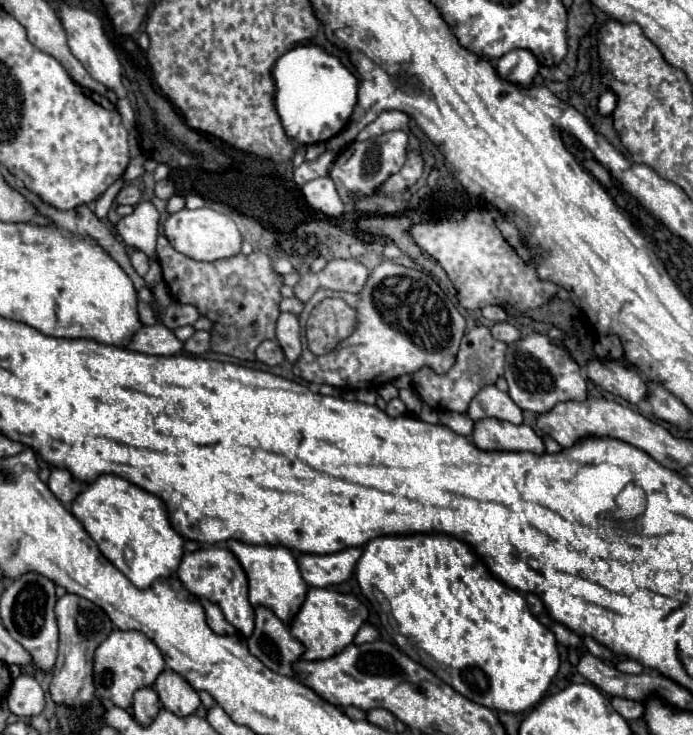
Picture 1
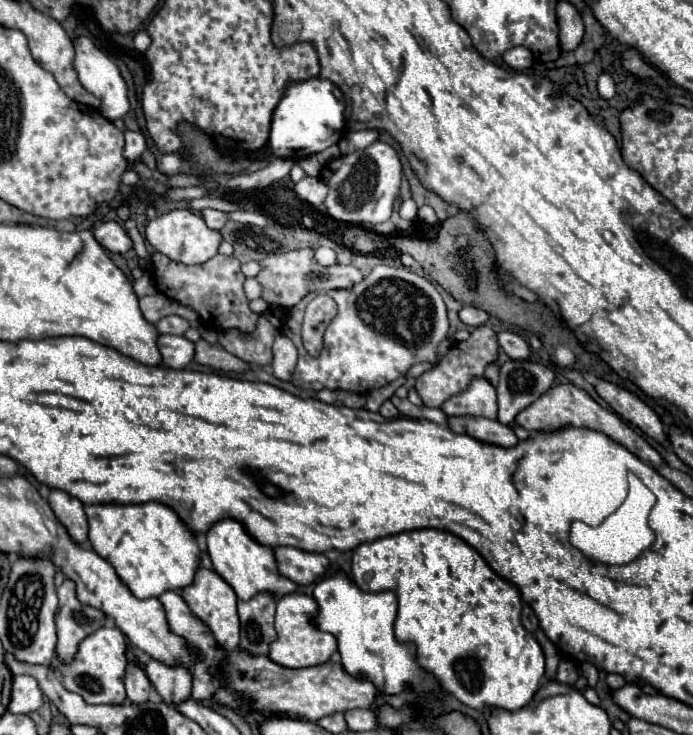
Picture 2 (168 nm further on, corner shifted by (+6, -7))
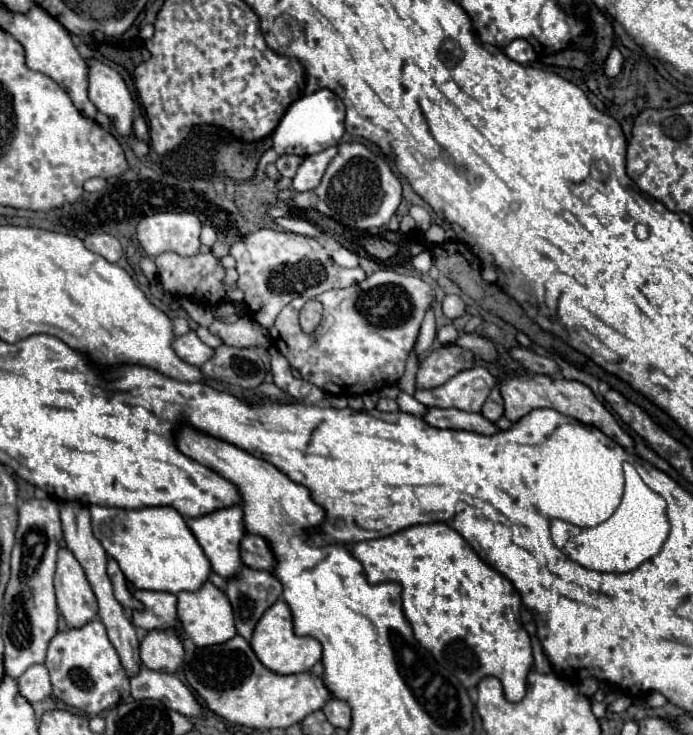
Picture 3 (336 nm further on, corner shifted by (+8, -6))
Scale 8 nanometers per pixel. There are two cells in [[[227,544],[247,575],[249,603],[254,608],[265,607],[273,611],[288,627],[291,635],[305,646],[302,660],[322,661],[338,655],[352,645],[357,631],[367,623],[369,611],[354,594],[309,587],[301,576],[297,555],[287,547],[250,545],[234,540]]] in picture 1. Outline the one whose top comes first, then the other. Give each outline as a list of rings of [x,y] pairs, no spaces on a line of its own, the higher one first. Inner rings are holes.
[[[228,541],[230,549],[243,567],[248,579],[248,599],[251,606],[265,607],[290,629],[295,615],[305,602],[308,583],[301,576],[297,555],[287,547],[250,545],[242,541]]]
[[[310,586],[305,602],[295,615],[289,630],[291,635],[305,646],[302,660],[322,661],[338,655],[345,647],[352,645],[357,631],[367,623],[368,617],[369,611],[365,603],[354,594]]]

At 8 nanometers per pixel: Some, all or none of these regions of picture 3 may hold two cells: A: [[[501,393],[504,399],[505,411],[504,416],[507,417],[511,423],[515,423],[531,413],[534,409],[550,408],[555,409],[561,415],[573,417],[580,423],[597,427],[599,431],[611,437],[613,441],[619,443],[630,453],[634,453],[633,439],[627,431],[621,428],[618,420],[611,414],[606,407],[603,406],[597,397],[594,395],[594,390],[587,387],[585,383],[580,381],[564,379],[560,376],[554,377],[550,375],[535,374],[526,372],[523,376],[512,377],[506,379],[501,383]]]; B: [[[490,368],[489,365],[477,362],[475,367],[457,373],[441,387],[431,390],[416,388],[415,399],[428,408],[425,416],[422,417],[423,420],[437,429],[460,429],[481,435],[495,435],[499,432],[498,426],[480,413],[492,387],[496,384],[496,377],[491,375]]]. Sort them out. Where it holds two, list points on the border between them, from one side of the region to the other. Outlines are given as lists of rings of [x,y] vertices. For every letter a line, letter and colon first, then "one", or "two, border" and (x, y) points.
A: one
B: two, border (428, 408), (431, 406), (440, 408), (453, 407), (479, 413)

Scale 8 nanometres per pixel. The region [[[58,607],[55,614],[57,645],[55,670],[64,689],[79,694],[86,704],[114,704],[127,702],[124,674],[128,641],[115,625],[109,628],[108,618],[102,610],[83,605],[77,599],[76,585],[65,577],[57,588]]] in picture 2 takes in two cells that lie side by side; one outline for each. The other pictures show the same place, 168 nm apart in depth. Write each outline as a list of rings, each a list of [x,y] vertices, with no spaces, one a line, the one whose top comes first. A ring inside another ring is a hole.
[[[65,577],[63,584],[57,588],[57,592],[56,659],[57,662],[69,662],[72,660],[72,655],[75,655],[79,643],[95,630],[107,625],[108,618],[102,610],[79,602],[73,580]]]
[[[103,625],[95,632],[89,634],[72,655],[69,662],[57,662],[57,671],[64,689],[74,694],[79,694],[86,704],[114,704],[127,702],[124,686],[124,674],[127,666],[127,658],[124,653],[127,650],[128,641],[123,632],[115,625]]]

